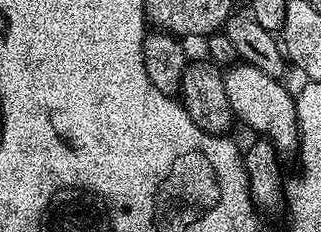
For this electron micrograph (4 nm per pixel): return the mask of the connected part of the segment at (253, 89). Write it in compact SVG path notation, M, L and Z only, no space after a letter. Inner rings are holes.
M242 61L234 67L226 68L223 75L225 97L229 97L232 116L247 127L252 127L256 136L269 139L275 150L284 156L294 156L299 149L299 126L295 95L287 92L280 80L269 77L261 69Z

